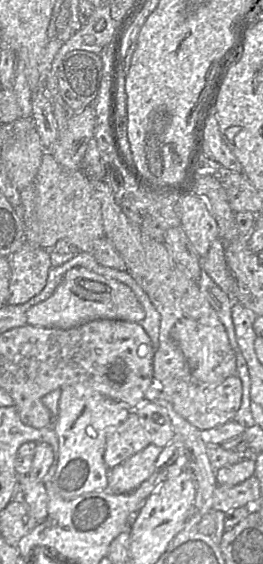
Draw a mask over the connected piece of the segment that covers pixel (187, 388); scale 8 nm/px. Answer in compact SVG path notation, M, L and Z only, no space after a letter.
M237 375L226 378L216 387L180 379L165 380L159 384L164 398L172 403L174 410L199 430L211 429L232 420L241 405L243 390Z

